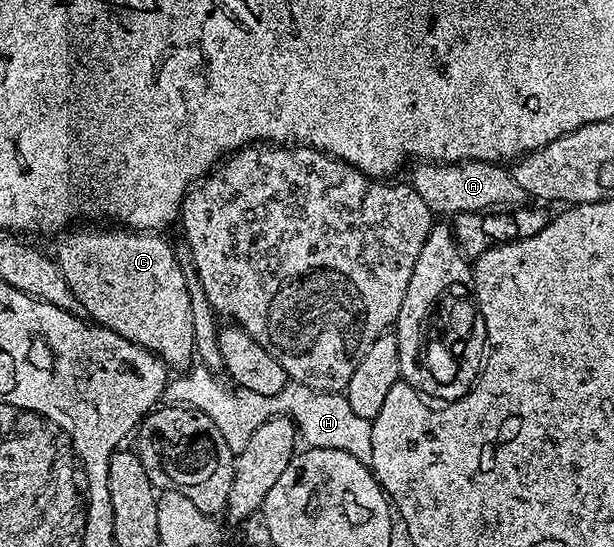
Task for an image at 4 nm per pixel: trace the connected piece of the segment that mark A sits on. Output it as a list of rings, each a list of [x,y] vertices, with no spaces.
[[[459,160],[457,162],[418,162],[413,165],[414,169],[410,172],[408,183],[411,188],[428,202],[431,212],[441,214],[443,212],[446,218],[453,217],[455,212],[477,212],[486,214],[489,208],[498,208],[501,204],[510,204],[509,206],[522,206],[527,203],[528,197],[526,191],[512,178],[510,168],[503,166],[498,162],[488,160]]]

